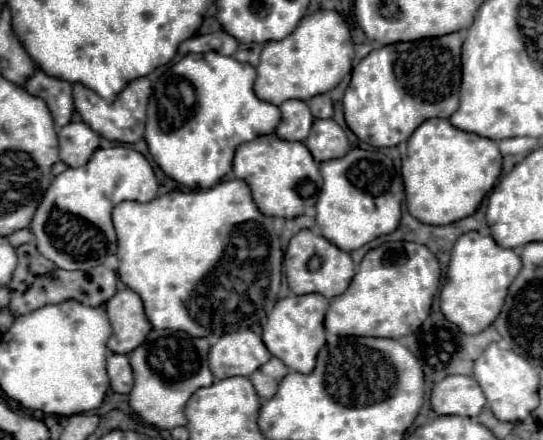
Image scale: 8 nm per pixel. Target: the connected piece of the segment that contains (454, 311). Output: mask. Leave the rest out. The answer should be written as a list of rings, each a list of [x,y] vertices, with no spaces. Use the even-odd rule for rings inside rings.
[[[478,231],[464,233],[462,237],[458,237],[452,249],[446,283],[440,291],[442,313],[462,333],[474,335],[484,331],[498,317],[508,285],[514,281],[514,275],[518,275],[520,267],[522,267],[522,261],[512,249],[500,247],[492,237],[480,235]]]

